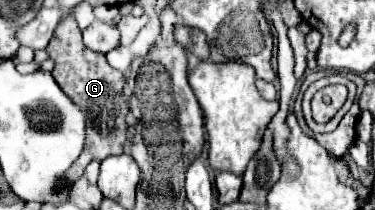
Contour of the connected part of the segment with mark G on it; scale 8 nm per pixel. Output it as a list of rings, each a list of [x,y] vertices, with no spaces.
[[[66,18],[60,22],[58,30],[54,32],[54,38],[50,40],[46,48],[48,56],[54,60],[52,76],[58,82],[58,86],[64,90],[64,94],[80,106],[80,110],[86,114],[86,144],[84,150],[68,170],[66,170],[66,184],[72,186],[82,174],[84,168],[92,160],[104,160],[112,154],[122,154],[122,146],[128,142],[128,124],[126,116],[130,112],[128,100],[124,98],[124,86],[126,78],[120,70],[112,68],[106,62],[104,54],[94,54],[88,50],[82,42],[82,32],[76,26],[74,18]]]

